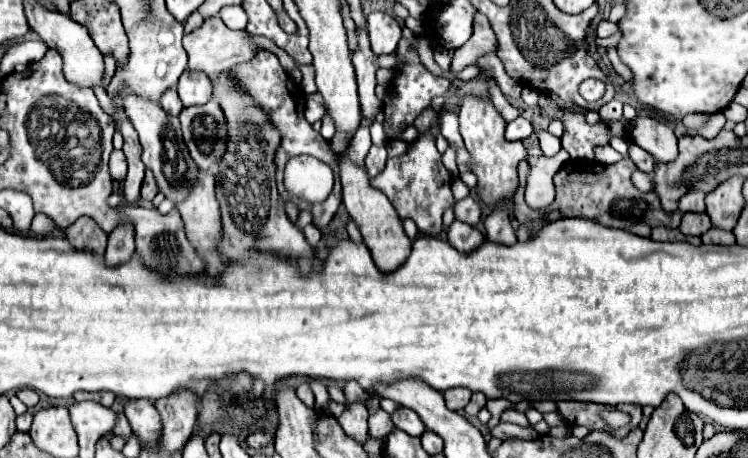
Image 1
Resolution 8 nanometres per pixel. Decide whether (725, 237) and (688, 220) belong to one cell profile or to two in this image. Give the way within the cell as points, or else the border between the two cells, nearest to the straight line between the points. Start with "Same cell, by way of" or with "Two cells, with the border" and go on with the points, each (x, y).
Two cells, with the border (701, 236), (706, 231), (708, 231), (710, 227), (713, 226)

